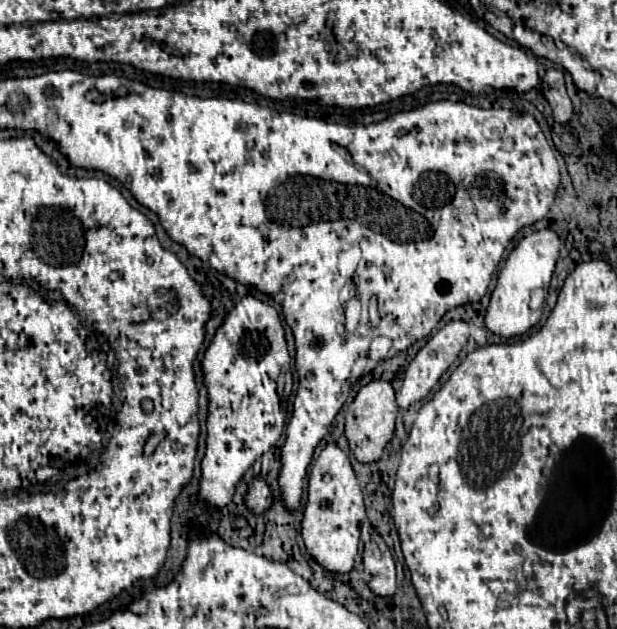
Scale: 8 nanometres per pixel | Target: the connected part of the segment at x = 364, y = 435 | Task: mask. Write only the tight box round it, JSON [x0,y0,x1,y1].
[346,380,398,464]

